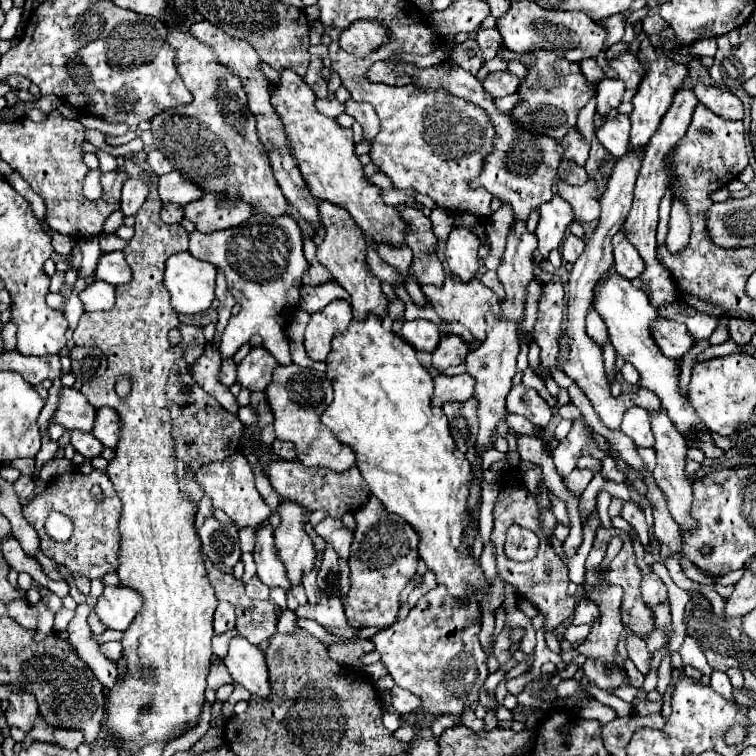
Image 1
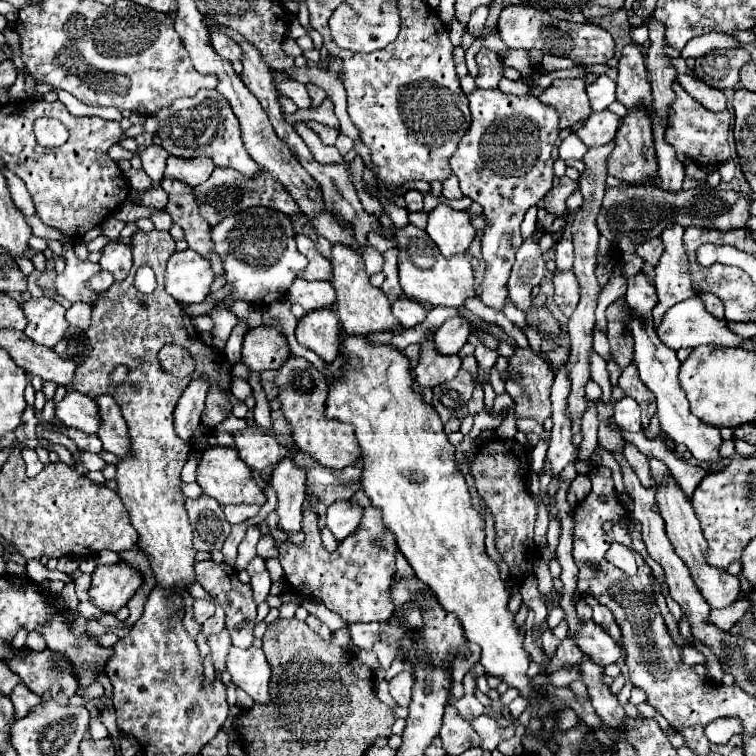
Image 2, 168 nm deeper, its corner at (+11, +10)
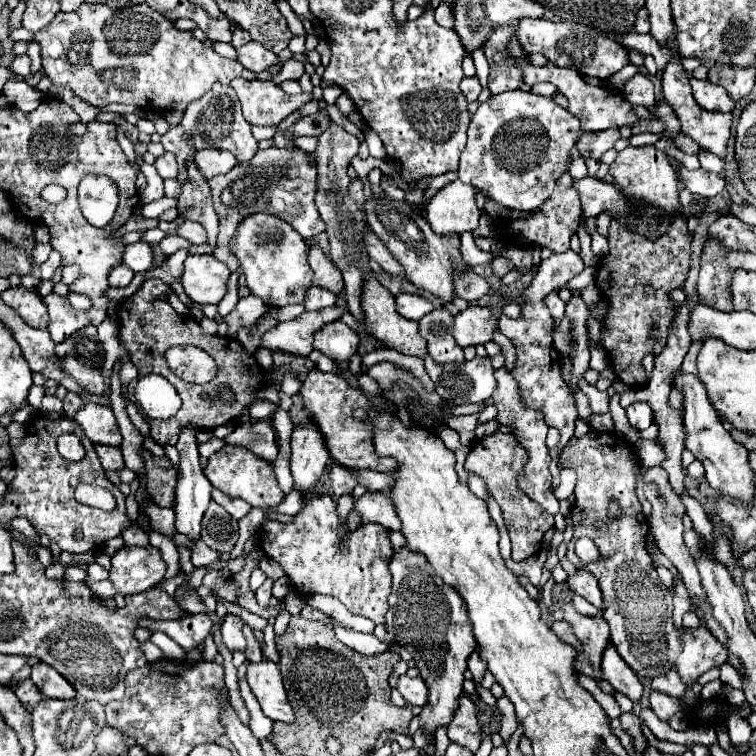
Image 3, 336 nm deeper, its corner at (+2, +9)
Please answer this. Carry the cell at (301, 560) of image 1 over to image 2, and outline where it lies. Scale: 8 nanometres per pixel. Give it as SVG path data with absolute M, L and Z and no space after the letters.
M285 458L273 470L271 484L279 500L279 524L285 532L299 532L305 502L305 470L293 464L291 458Z

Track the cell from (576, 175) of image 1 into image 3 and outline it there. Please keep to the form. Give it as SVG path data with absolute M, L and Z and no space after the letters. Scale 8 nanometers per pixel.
M576 149L572 151L572 165L570 165L568 173L572 175L572 179L582 179L582 177L588 175L588 169L584 165L584 157Z

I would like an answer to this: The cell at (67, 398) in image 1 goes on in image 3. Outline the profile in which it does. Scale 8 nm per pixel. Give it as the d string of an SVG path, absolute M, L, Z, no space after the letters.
M86 403L76 415L74 421L82 427L84 435L92 443L104 443L104 445L120 445L122 435L116 425L116 417L112 413L112 407L98 405L98 403Z

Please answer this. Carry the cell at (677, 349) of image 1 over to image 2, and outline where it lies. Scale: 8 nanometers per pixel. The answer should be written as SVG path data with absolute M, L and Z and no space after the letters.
M697 296L683 300L681 304L675 304L673 308L669 308L667 314L663 316L663 322L661 322L657 334L659 334L661 342L673 350L697 348L701 344L717 344L717 346L731 346L733 348L733 346L741 346L745 342L741 336L737 336L735 332L729 330L727 320L719 320L719 318L711 316Z

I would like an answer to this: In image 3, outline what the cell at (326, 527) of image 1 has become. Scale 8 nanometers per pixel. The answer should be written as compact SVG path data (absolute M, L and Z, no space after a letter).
M364 493L362 497L354 499L354 509L362 519L362 525L366 523L380 523L388 527L390 531L400 529L400 519L394 513L392 501L384 493Z

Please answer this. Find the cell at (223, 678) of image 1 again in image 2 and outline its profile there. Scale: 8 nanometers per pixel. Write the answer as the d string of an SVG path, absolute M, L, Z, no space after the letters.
M223 628L219 634L211 634L207 638L207 642L211 648L211 660L213 660L215 670L223 672L225 670L225 656L229 654L229 648L231 648L231 636L229 636L227 628Z

